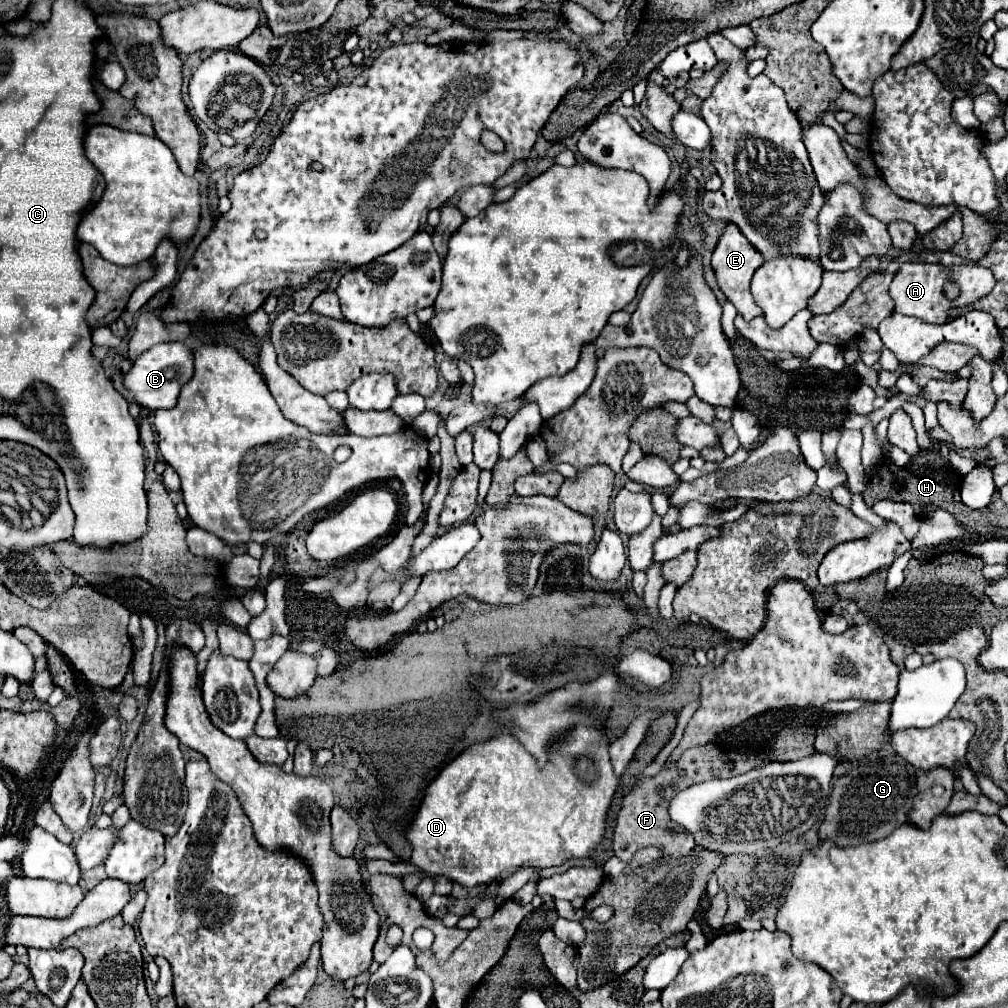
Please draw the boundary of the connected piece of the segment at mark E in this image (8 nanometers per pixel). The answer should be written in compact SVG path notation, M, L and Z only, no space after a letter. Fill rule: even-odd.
M728 223L728 227L724 229L714 253L712 253L712 271L716 275L718 287L720 291L726 295L726 299L736 307L738 315L742 315L746 321L754 319L760 315L760 309L756 307L752 295L750 295L750 279L756 273L756 269L764 263L762 255L748 243L748 239L744 239L744 235L740 233L740 229L734 223Z

